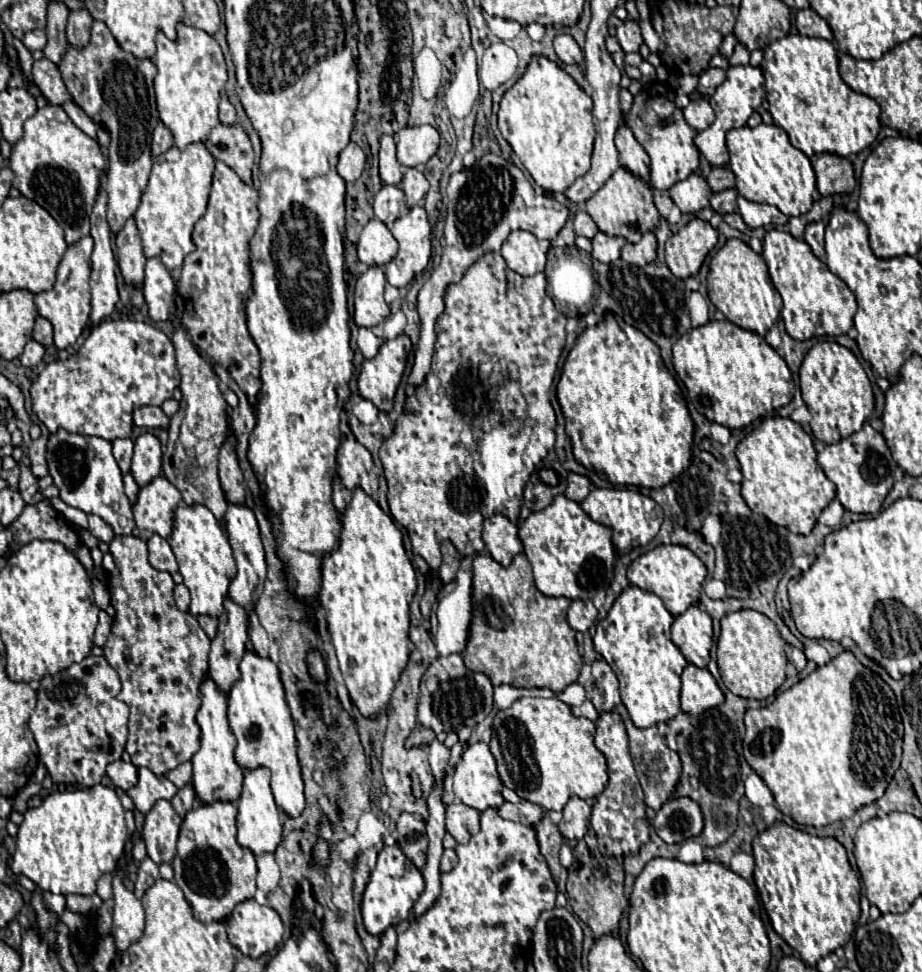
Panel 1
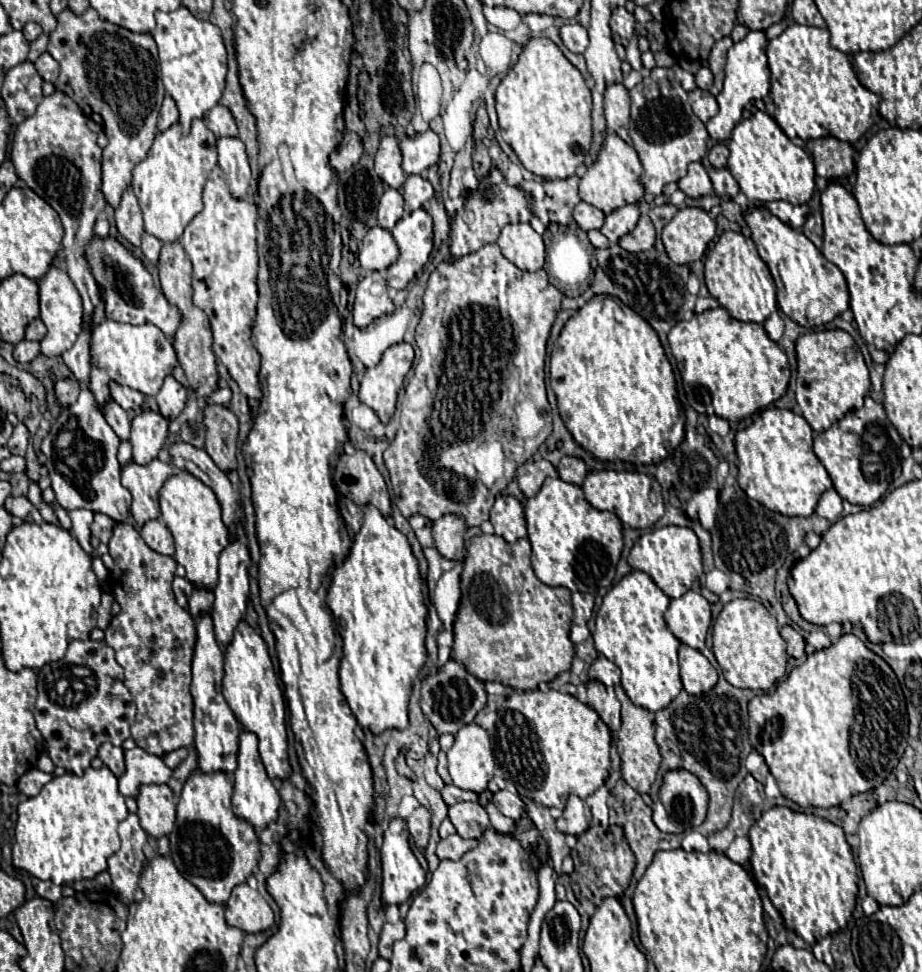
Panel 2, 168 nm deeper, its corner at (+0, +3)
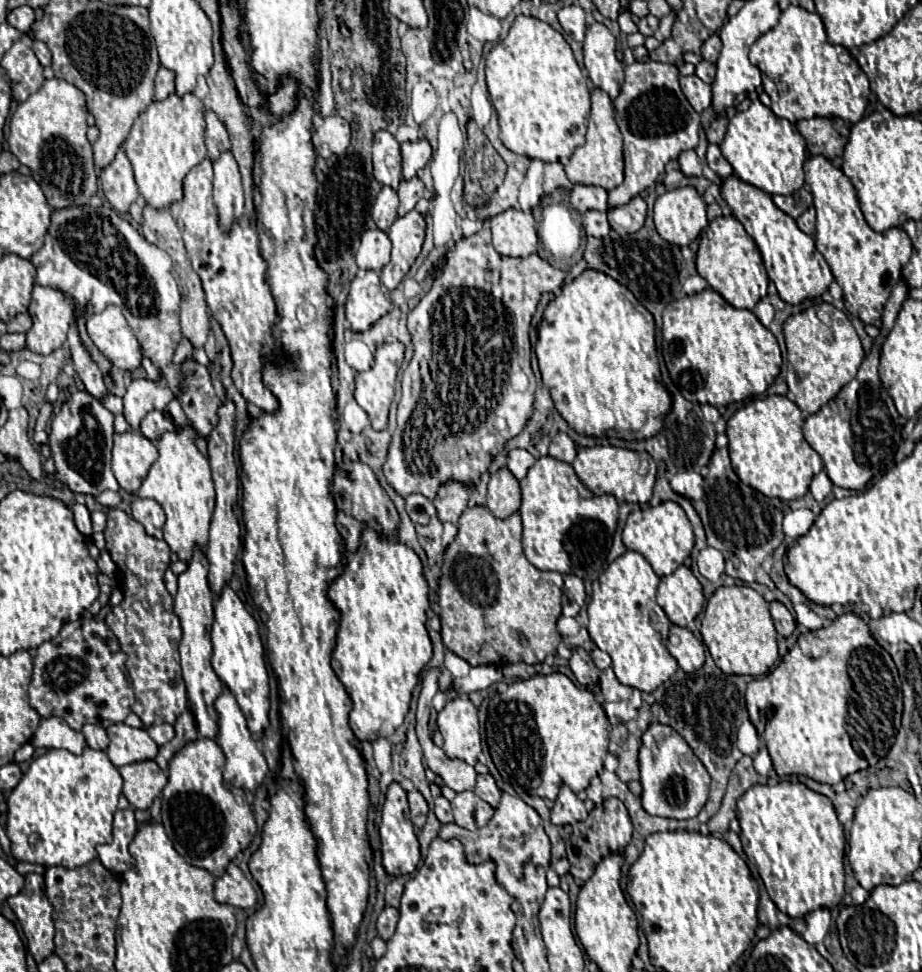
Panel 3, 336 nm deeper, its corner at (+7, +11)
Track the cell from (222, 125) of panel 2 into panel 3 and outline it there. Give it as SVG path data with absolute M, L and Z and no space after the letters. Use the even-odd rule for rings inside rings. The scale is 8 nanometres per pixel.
M207 109L205 111L205 121L207 121L207 131L205 131L205 143L211 159L217 159L221 151L227 151L231 147L229 143L229 133L223 125L223 121L217 117L215 111Z

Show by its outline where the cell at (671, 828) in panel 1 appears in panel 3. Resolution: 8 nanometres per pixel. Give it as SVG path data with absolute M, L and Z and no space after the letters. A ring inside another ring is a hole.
M653 723L643 735L643 747L639 751L639 769L643 785L643 809L649 815L669 819L693 819L701 811L709 795L709 773L701 761L693 755L689 745L671 729L661 723Z

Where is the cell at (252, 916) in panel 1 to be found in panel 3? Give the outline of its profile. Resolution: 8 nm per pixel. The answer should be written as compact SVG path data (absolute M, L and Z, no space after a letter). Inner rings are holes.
M231 863L223 877L215 879L215 899L235 909L249 909L257 905L257 893L243 871Z

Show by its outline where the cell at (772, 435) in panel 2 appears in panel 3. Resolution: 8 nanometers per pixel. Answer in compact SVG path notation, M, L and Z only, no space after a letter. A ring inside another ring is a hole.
M783 395L757 397L735 411L727 421L727 437L731 465L739 479L765 497L785 501L801 499L807 493L815 473L821 473L823 469L821 457L801 433L803 423L805 421L799 407Z

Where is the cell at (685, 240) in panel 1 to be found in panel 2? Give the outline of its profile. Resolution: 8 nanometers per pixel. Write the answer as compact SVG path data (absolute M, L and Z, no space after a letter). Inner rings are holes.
M682 207L662 229L666 253L678 265L702 259L714 235L714 219L700 207Z

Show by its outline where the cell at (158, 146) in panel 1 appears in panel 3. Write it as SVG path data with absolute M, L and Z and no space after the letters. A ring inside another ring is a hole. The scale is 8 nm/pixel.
M163 67L159 69L155 77L155 99L163 101L175 91L175 81L173 81L173 71L165 71Z

